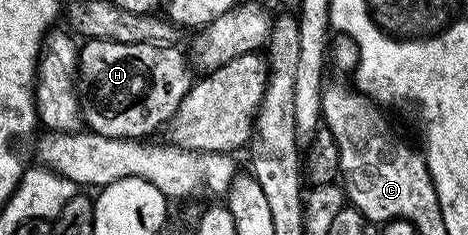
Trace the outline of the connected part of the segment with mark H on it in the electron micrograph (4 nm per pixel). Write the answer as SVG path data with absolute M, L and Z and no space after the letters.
M89 39L79 49L79 74L77 90L83 109L83 122L96 135L114 139L146 140L158 127L166 128L177 113L181 101L189 93L193 82L193 68L188 56L179 52L178 46L162 47L145 45L125 45L108 39Z

